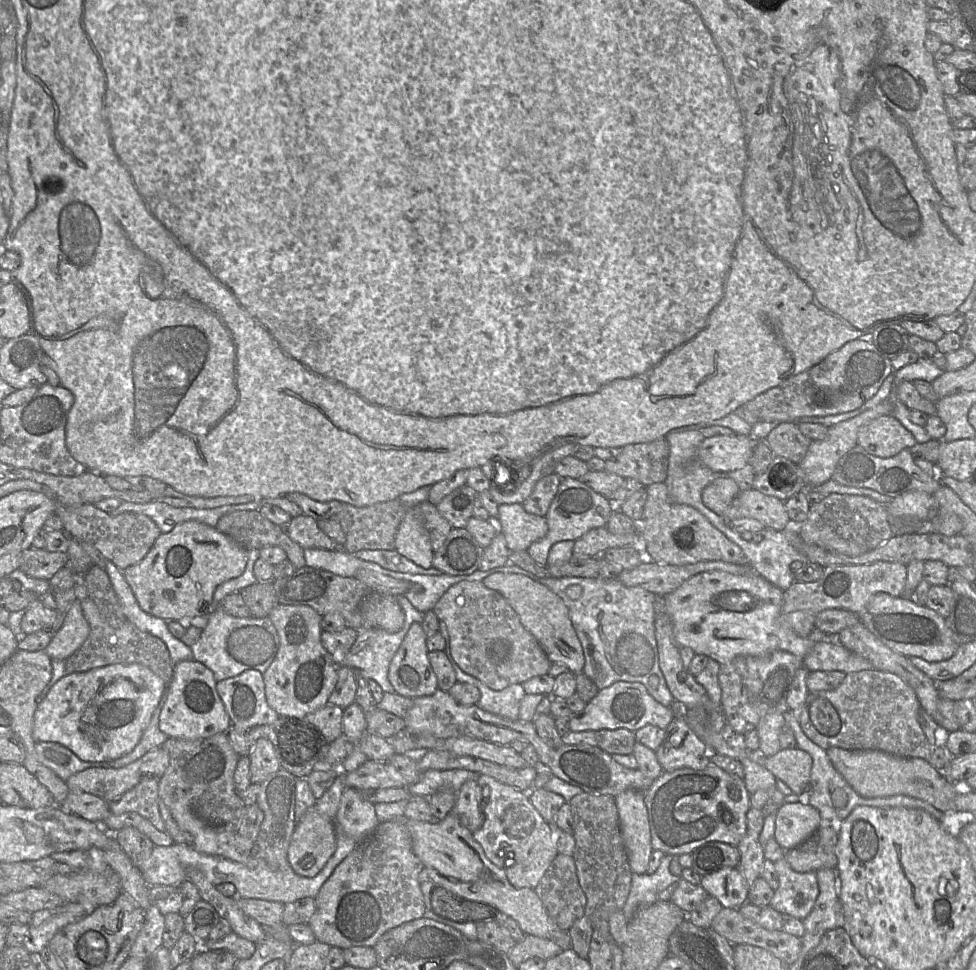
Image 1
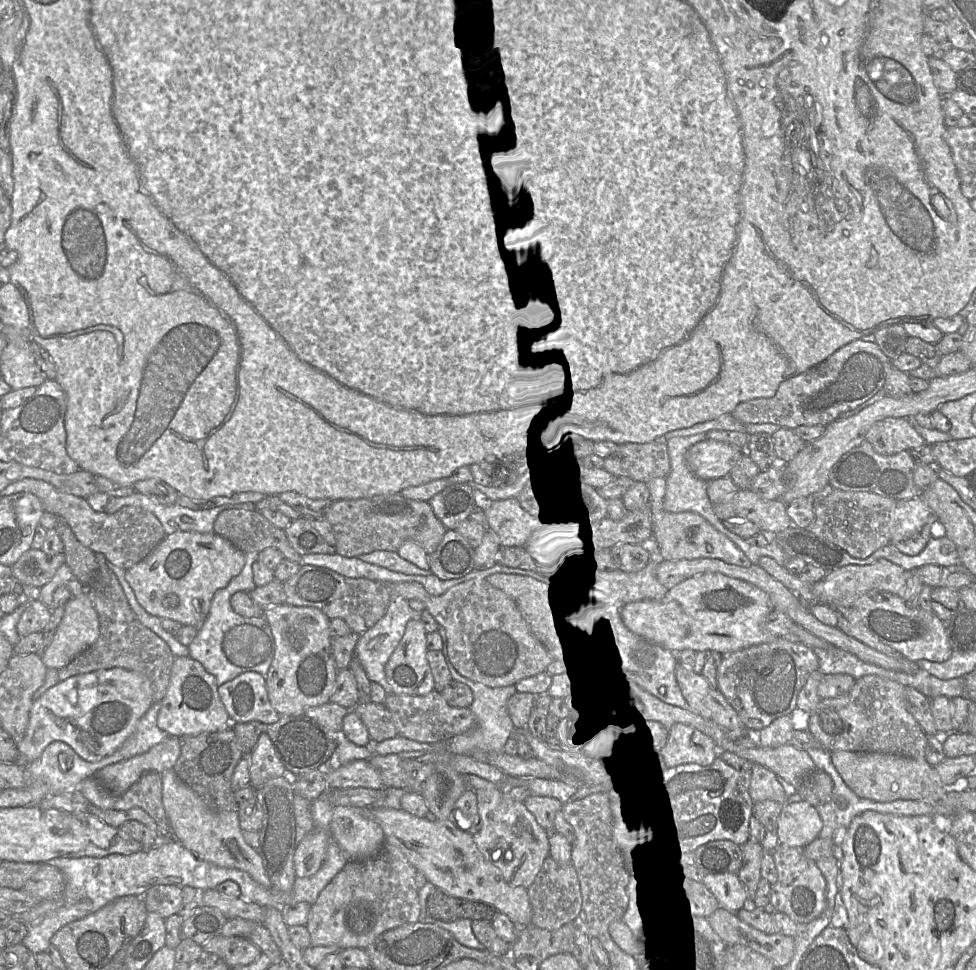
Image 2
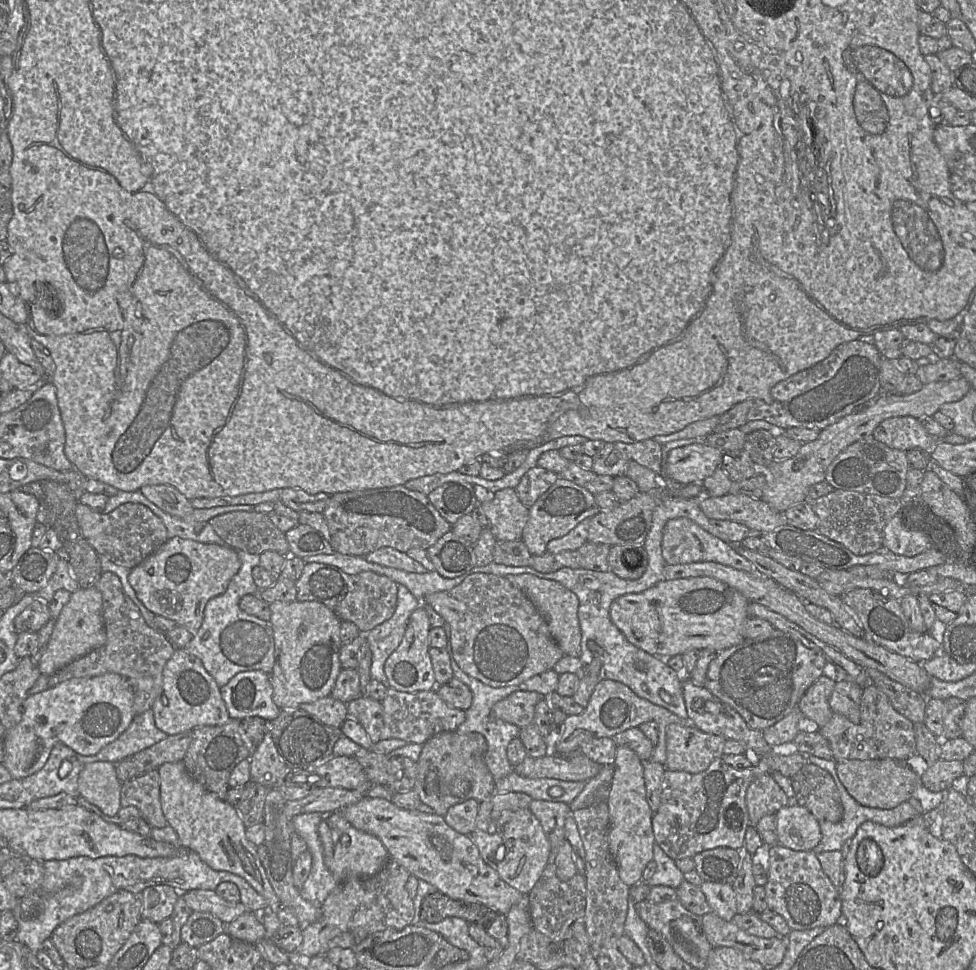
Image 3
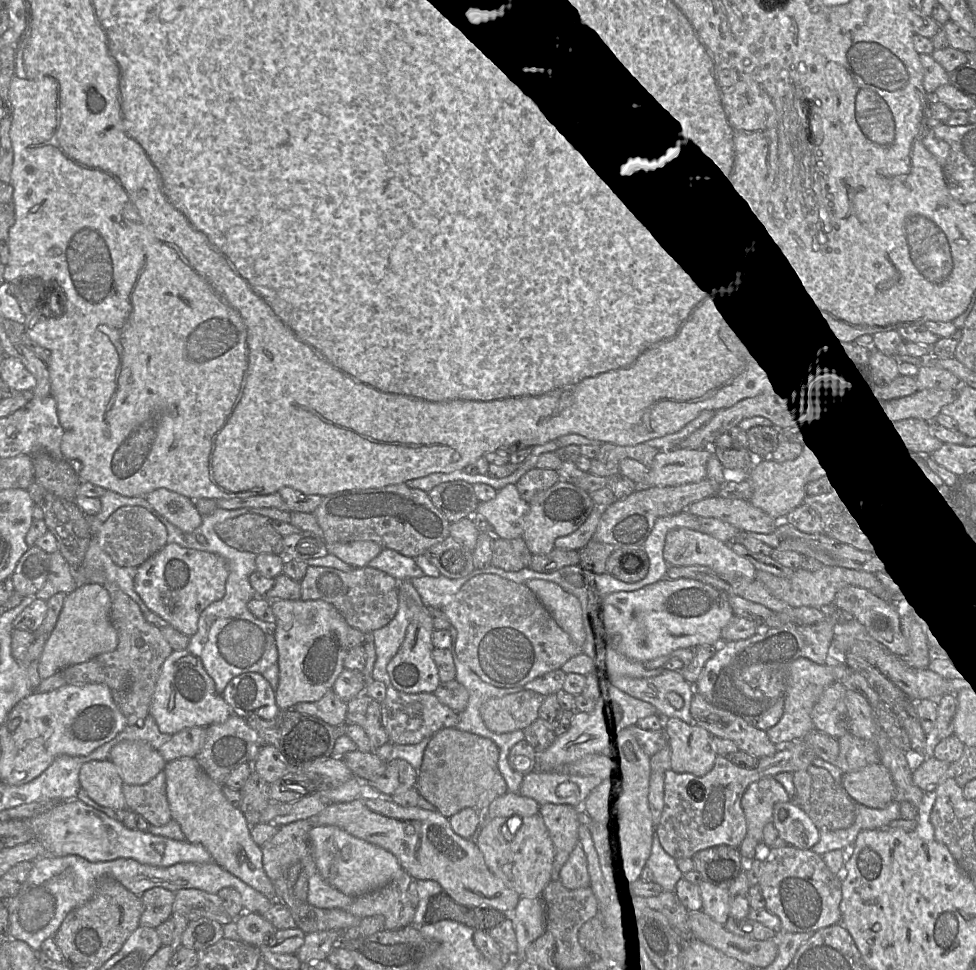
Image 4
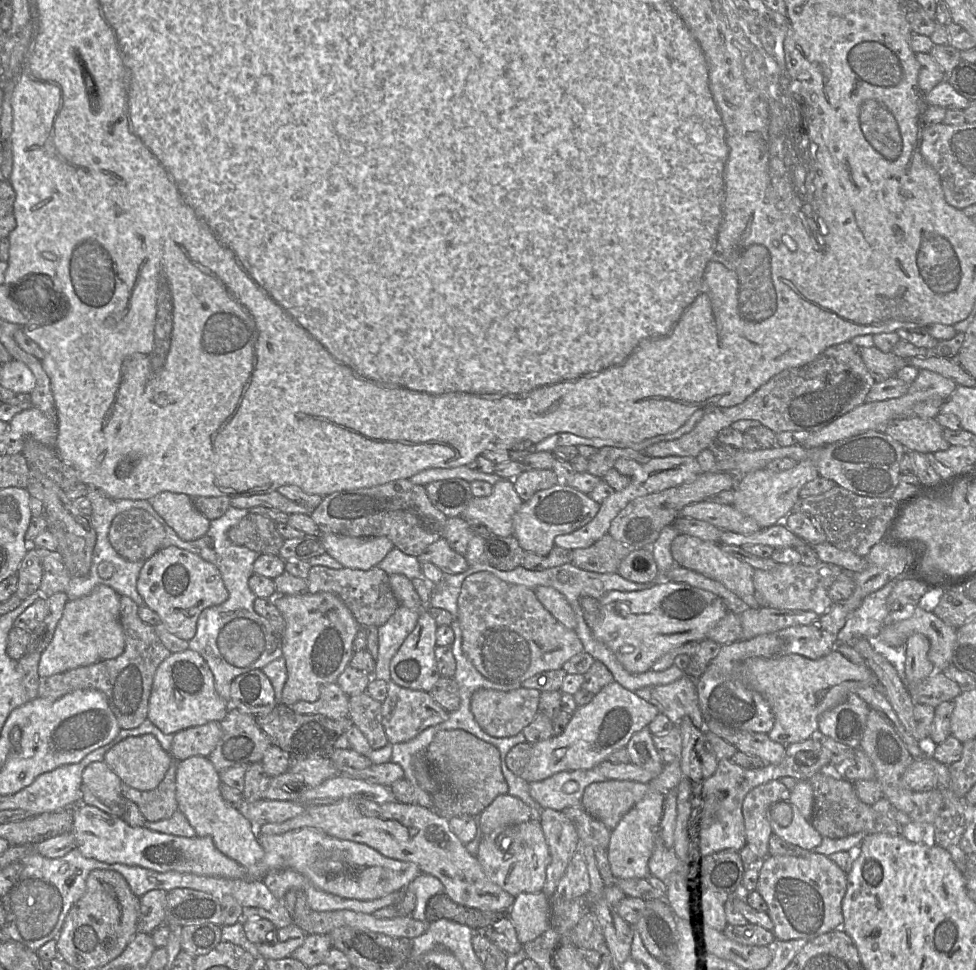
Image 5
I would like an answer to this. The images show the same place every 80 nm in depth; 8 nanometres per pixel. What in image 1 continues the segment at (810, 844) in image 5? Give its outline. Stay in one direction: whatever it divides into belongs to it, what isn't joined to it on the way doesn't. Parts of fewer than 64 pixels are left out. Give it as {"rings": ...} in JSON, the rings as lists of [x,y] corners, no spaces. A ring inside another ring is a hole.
{"rings":[[[801,798],[800,802],[784,803],[776,812],[774,838],[780,847],[789,851],[811,837],[820,825],[819,812]]]}

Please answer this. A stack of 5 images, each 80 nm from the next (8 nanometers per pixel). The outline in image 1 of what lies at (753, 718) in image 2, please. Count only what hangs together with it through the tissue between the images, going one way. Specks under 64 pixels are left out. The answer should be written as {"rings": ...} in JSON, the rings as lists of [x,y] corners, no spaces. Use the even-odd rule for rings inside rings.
{"rings":[[[777,650],[765,656],[739,656],[722,664],[718,674],[721,705],[728,724],[728,734],[735,738],[757,729],[762,717],[789,710],[787,696],[803,660],[789,652]]]}

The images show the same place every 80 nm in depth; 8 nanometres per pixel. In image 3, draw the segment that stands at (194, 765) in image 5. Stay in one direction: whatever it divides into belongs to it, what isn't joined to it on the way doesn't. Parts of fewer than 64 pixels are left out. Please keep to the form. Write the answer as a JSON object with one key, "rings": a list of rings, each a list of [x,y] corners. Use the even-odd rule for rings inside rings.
{"rings":[[[182,761],[165,763],[157,770],[161,778],[162,810],[168,825],[178,835],[180,847],[195,852],[214,870],[227,871],[244,878],[265,899],[260,917],[267,937],[273,939],[282,927],[278,919],[281,903],[266,875],[257,847],[246,837],[246,827],[238,809],[193,779]]]}

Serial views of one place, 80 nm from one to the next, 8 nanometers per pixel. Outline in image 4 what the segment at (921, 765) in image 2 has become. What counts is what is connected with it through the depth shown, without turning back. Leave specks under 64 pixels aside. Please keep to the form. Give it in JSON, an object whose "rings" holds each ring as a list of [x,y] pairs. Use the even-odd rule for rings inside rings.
{"rings":[[[881,763],[845,773],[842,782],[851,799],[864,806],[882,809],[895,800],[895,786],[891,774]]]}

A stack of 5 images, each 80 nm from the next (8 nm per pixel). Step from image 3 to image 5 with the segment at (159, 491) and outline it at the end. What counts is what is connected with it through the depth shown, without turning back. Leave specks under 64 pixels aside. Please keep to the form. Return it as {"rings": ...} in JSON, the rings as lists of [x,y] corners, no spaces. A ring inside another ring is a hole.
{"rings":[[[165,491],[149,501],[182,540],[194,541],[208,532],[210,520],[197,510],[188,495]]]}

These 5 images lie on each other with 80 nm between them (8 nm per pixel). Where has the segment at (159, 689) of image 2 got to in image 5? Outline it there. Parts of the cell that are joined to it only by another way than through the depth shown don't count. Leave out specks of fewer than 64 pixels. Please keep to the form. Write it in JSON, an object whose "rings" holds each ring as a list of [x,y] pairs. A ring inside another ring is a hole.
{"rings":[[[121,596],[120,621],[125,636],[125,649],[120,656],[41,677],[38,696],[46,700],[58,700],[77,690],[98,690],[105,695],[121,729],[139,727],[148,718],[149,698],[157,668],[171,652],[163,645],[155,628],[139,617],[138,609],[139,606],[131,598]]]}

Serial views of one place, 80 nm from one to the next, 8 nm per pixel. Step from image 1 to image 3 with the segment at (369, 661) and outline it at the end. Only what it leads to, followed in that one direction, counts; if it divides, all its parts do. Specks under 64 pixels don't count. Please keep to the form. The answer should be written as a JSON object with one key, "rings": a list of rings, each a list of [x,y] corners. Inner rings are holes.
{"rings":[[[398,584],[397,605],[394,614],[366,634],[366,641],[372,652],[371,678],[381,682],[387,689],[390,685],[384,671],[385,662],[400,645],[412,612],[418,607],[423,608],[421,603],[406,586]]]}

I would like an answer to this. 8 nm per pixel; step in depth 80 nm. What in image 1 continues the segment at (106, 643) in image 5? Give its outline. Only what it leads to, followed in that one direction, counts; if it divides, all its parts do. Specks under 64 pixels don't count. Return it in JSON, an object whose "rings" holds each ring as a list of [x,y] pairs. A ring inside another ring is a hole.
{"rings":[[[76,600],[69,609],[61,628],[53,633],[53,638],[45,649],[51,659],[66,661],[86,641],[90,633],[81,607],[81,601]]]}

